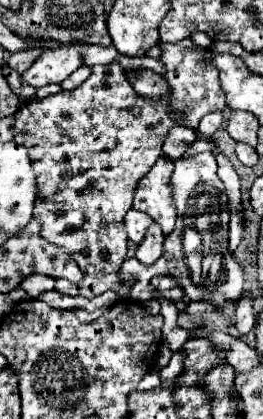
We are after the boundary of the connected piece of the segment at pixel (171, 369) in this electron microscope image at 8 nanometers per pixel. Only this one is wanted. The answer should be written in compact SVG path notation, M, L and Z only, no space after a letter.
M180 349L178 353L174 353L172 359L170 359L170 363L168 363L164 369L160 369L162 387L164 387L164 385L170 385L170 383L180 375L180 371L182 371L182 361L184 361L184 349Z

